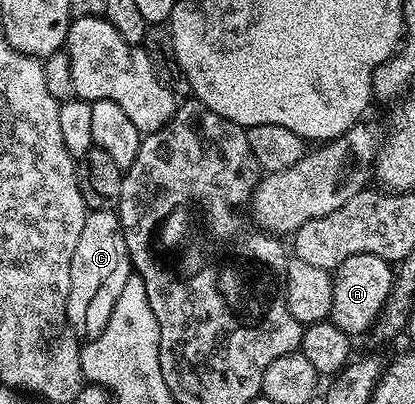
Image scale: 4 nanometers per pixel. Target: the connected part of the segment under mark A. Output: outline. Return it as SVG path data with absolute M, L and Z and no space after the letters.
M355 253L355 257L347 257L347 261L343 261L343 265L332 272L333 286L329 288L331 322L339 325L339 329L343 329L343 333L350 337L364 336L380 317L391 293L394 272L395 267L390 260L375 257L371 253Z

